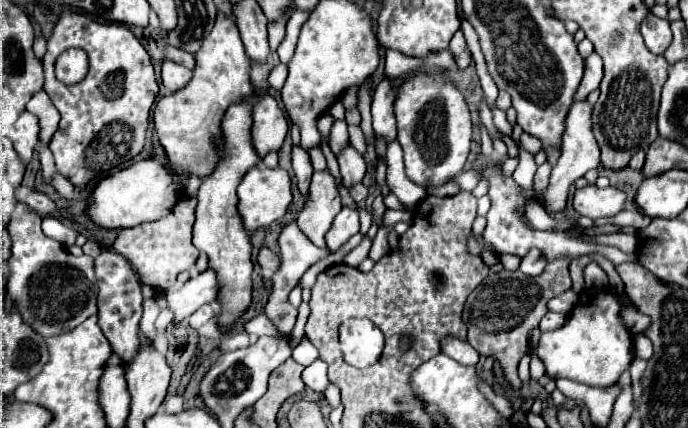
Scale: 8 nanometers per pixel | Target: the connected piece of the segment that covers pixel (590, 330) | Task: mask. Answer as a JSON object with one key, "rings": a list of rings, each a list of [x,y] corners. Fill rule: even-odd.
{"rings":[[[586,289],[578,295],[578,303],[568,315],[568,321],[552,331],[542,333],[534,353],[542,359],[546,373],[572,379],[590,387],[610,387],[630,367],[634,359],[632,335],[620,315],[618,299],[604,289]],[[602,297],[602,303],[598,299]]]}

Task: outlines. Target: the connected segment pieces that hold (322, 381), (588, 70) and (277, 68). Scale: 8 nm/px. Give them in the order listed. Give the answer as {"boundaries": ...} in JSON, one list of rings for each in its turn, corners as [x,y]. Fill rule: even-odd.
{"boundaries":[[[[316,359],[312,365],[308,365],[302,371],[302,381],[308,389],[322,393],[328,385],[328,377],[326,377],[326,363],[322,363],[320,359]]],[[[592,53],[592,55],[588,55],[586,59],[584,59],[584,77],[582,77],[582,83],[580,83],[580,87],[578,87],[578,91],[576,91],[576,99],[584,99],[590,91],[594,91],[600,82],[602,81],[602,59],[596,55],[596,53]]],[[[274,61],[274,69],[272,69],[270,77],[268,77],[268,83],[270,83],[270,87],[274,87],[276,91],[280,91],[280,89],[284,87],[284,81],[286,81],[286,65]]]]}

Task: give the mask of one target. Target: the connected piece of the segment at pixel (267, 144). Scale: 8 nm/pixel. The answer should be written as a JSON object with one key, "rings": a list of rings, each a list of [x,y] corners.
{"rings":[[[268,93],[258,97],[258,101],[252,107],[252,145],[262,159],[270,151],[280,151],[284,137],[288,133],[288,119],[280,111],[274,97]]]}

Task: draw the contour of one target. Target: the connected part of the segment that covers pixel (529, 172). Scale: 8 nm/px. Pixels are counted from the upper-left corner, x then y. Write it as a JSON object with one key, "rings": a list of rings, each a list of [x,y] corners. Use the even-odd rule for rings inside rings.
{"rings":[[[520,147],[520,165],[518,169],[514,171],[514,181],[524,187],[524,189],[530,189],[532,187],[532,179],[534,179],[534,173],[536,173],[536,163],[534,163],[534,155],[528,153],[526,149]]]}

